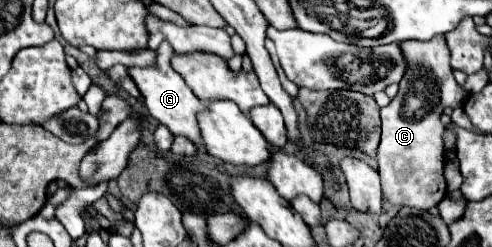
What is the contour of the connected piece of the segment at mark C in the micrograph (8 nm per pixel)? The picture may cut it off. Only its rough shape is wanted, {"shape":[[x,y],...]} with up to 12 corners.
{"shape":[[445,35],[401,41],[407,71],[381,109],[383,197],[445,197],[445,107],[467,91]]}

